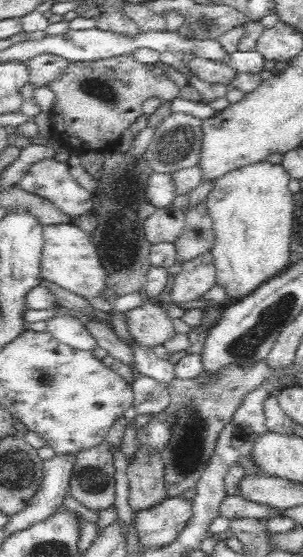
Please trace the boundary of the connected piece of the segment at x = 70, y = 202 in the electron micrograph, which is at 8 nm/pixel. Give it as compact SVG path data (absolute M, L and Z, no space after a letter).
M52 159L33 164L19 187L53 202L72 219L93 211L93 193L77 183L67 163Z

